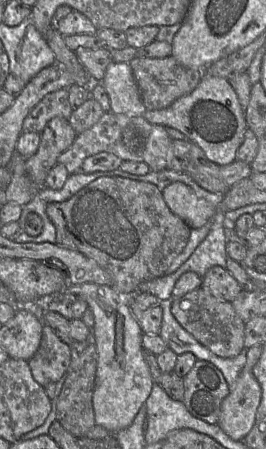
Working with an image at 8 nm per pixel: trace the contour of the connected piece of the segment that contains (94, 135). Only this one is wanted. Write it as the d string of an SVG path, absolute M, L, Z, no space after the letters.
M105 112L90 129L77 134L70 148L59 155L57 163L63 164L69 175L80 172L84 160L92 155L106 152L119 157L122 161L144 162L151 171L168 169L173 139L166 127L151 124L143 116L127 116Z

